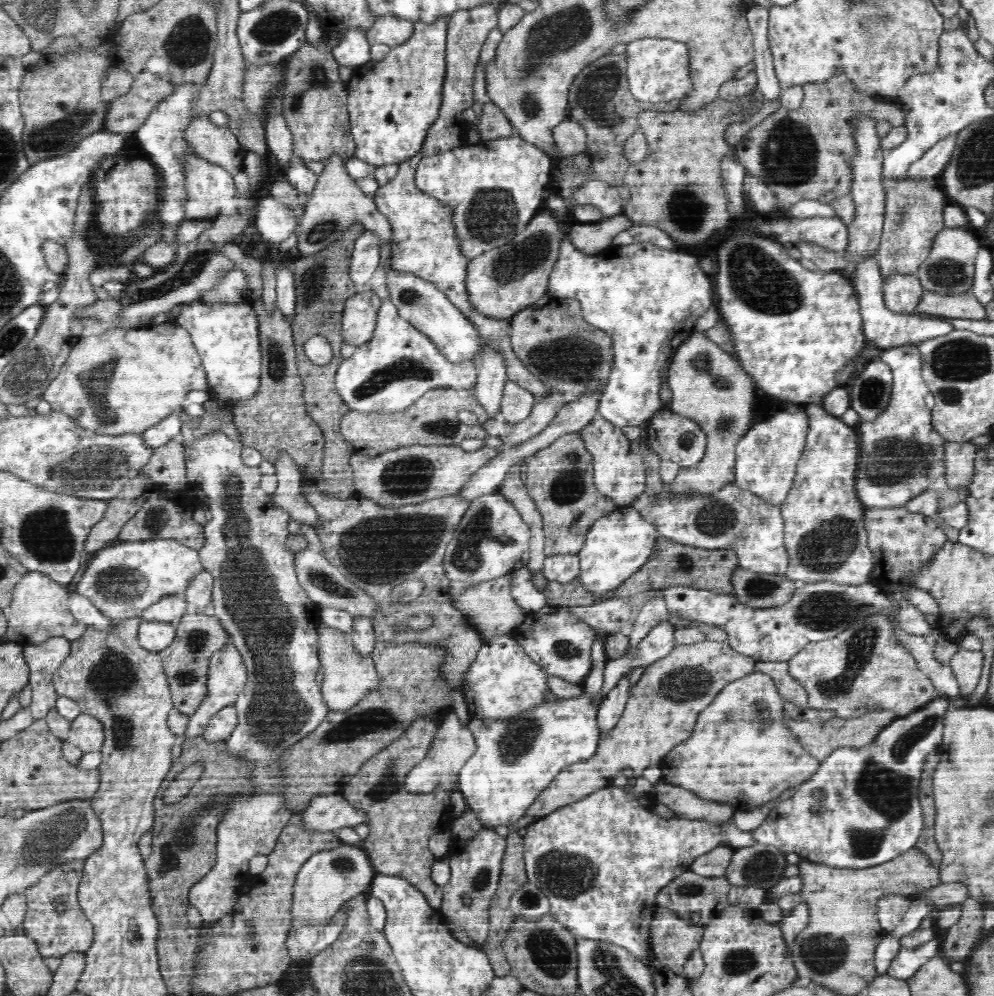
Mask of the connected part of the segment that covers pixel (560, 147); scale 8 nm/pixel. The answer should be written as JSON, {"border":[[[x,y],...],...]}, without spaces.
{"border":[[[566,118],[553,128],[552,136],[555,139],[555,152],[559,156],[572,156],[586,151],[588,134],[578,120]]]}

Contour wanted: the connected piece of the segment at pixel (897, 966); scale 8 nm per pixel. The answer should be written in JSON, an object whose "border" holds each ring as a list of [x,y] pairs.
{"border":[[[936,935],[932,941],[923,946],[913,949],[900,948],[898,954],[896,954],[896,958],[892,960],[890,968],[886,970],[886,974],[894,978],[899,978],[900,980],[907,980],[907,978],[916,974],[930,958],[939,954],[941,945],[941,936]]]}

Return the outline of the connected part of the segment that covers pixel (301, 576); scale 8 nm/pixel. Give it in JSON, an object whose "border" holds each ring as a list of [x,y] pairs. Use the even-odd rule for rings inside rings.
{"border":[[[309,546],[294,554],[293,558],[298,582],[312,602],[318,603],[320,607],[346,610],[353,619],[363,616],[372,621],[372,614],[376,612],[376,603],[373,602],[372,597],[350,582],[336,567],[326,561],[318,550]]]}

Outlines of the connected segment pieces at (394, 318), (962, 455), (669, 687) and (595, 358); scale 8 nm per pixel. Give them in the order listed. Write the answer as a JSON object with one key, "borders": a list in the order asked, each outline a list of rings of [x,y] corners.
{"borders":[[[[389,301],[378,310],[372,340],[360,344],[348,360],[343,359],[335,374],[335,388],[349,411],[365,415],[402,412],[432,389],[470,390],[475,388],[476,381],[474,360],[460,364],[448,360],[438,344],[404,320],[397,306]]],[[[972,441],[944,443],[944,461],[946,461],[946,482],[965,500],[967,488],[974,476],[974,460],[978,448]]],[[[704,640],[698,644],[676,645],[670,654],[645,668],[639,681],[631,688],[626,708],[616,726],[608,732],[601,731],[599,734],[595,755],[587,761],[580,761],[562,769],[528,806],[525,814],[536,818],[548,816],[556,809],[572,804],[573,801],[582,800],[584,796],[604,788],[612,782],[616,774],[620,774],[627,767],[634,770],[636,777],[642,777],[645,768],[660,764],[660,758],[663,759],[676,744],[684,742],[692,734],[698,715],[716,698],[716,695],[733,680],[755,672],[755,664],[752,657],[736,652],[726,642]]],[[[550,298],[542,308],[526,307],[510,321],[510,342],[516,357],[546,387],[563,393],[568,402],[590,390],[604,390],[614,365],[611,338],[584,320],[580,301]]]]}

